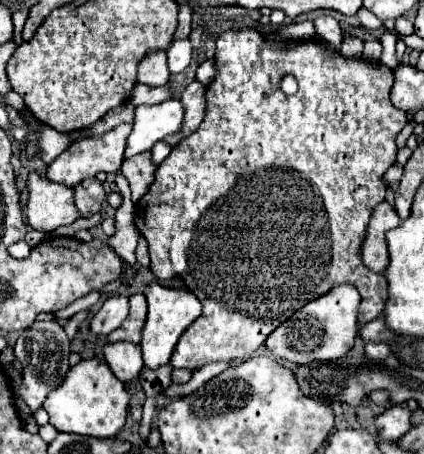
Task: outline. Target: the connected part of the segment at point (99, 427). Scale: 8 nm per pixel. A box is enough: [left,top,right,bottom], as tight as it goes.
[44,359,130,437]

